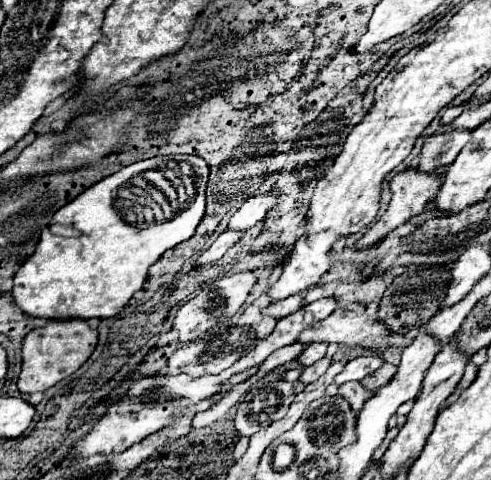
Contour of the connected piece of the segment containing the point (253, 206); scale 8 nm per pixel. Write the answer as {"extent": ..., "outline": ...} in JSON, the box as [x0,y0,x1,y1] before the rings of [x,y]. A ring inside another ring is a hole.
{"extent":[228,193,276,233],"outline":[[[266,193],[266,195],[258,195],[258,197],[250,197],[248,201],[244,201],[244,205],[230,217],[228,221],[228,231],[240,231],[246,233],[250,227],[254,227],[260,219],[264,219],[264,215],[276,205],[276,197]]]}

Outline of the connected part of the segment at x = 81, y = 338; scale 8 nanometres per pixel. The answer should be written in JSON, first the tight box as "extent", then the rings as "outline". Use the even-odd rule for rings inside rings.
{"extent":[16,319,96,395],"outline":[[[50,319],[44,327],[32,329],[22,341],[22,371],[16,383],[18,391],[32,395],[36,391],[46,391],[58,381],[70,377],[90,357],[96,341],[96,329],[92,329],[84,319]]]}

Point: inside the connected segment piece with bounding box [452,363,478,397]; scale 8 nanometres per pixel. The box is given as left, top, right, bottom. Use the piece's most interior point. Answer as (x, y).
(470, 374)

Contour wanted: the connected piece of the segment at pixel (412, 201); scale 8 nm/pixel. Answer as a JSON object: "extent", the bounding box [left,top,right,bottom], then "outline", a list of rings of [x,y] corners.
{"extent":[356,167,446,249],"outline":[[[410,167],[410,169],[400,171],[398,175],[394,175],[392,181],[390,181],[392,199],[390,199],[390,205],[388,205],[386,213],[374,223],[374,227],[370,227],[370,229],[356,241],[356,249],[366,249],[366,247],[376,245],[376,243],[382,241],[388,233],[392,233],[396,227],[400,227],[400,225],[406,223],[408,219],[420,215],[420,213],[428,207],[428,203],[434,199],[434,195],[440,191],[444,173],[446,173],[446,167],[438,167],[438,169],[426,171],[426,173],[424,173],[424,171],[418,171],[416,167]]]}

